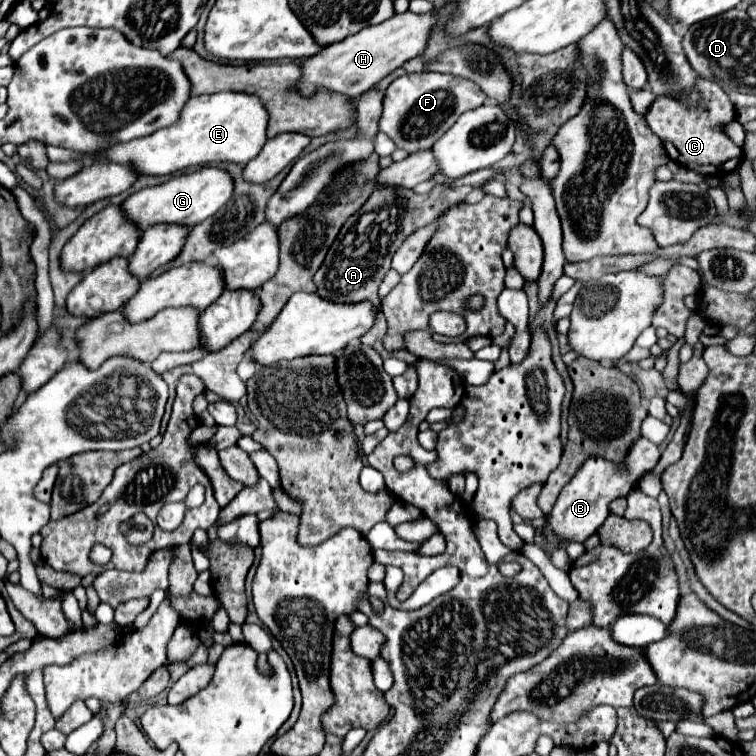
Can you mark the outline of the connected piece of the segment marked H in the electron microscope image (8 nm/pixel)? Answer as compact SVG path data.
M435 9L427 11L423 15L405 11L401 15L393 15L391 19L383 21L379 25L365 27L359 33L329 45L325 51L313 55L309 59L309 65L303 65L305 93L309 93L309 89L317 89L317 85L321 85L321 87L327 87L333 91L341 91L353 99L359 97L363 91L377 85L385 75L389 75L397 67L401 67L405 61L423 55L427 41L431 37L431 31L437 23L437 17L439 15Z

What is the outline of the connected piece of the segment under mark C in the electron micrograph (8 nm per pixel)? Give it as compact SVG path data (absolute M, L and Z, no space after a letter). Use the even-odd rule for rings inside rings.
M697 79L697 89L701 91L701 105L705 109L693 109L693 113L689 113L686 108L682 108L682 102L679 100L672 97L657 97L645 119L647 119L649 127L653 129L653 133L659 135L659 139L665 145L667 155L675 163L679 163L691 171L697 171L705 177L707 175L727 175L737 169L737 165L741 163L741 157L743 157L743 149L737 147L723 133L723 125L735 119L735 109L719 85Z

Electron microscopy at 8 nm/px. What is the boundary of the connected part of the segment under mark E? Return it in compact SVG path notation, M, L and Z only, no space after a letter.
M237 91L197 95L185 105L179 125L159 129L157 133L133 139L129 143L117 143L101 153L111 161L131 163L141 175L169 175L187 167L217 165L223 161L245 165L257 157L265 145L267 121L269 113L257 95L253 97L251 93Z

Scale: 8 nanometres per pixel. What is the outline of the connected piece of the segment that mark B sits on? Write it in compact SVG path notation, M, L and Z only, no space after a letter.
M639 437L637 441L631 443L623 463L613 463L613 461L603 459L603 457L589 457L577 469L573 479L563 487L551 515L547 517L547 523L553 527L553 531L559 535L561 541L575 539L575 541L583 543L607 519L609 503L617 497L625 497L633 489L635 481L639 481L643 473L651 471L657 465L659 457L661 457L661 453L659 453L657 445L645 437Z

